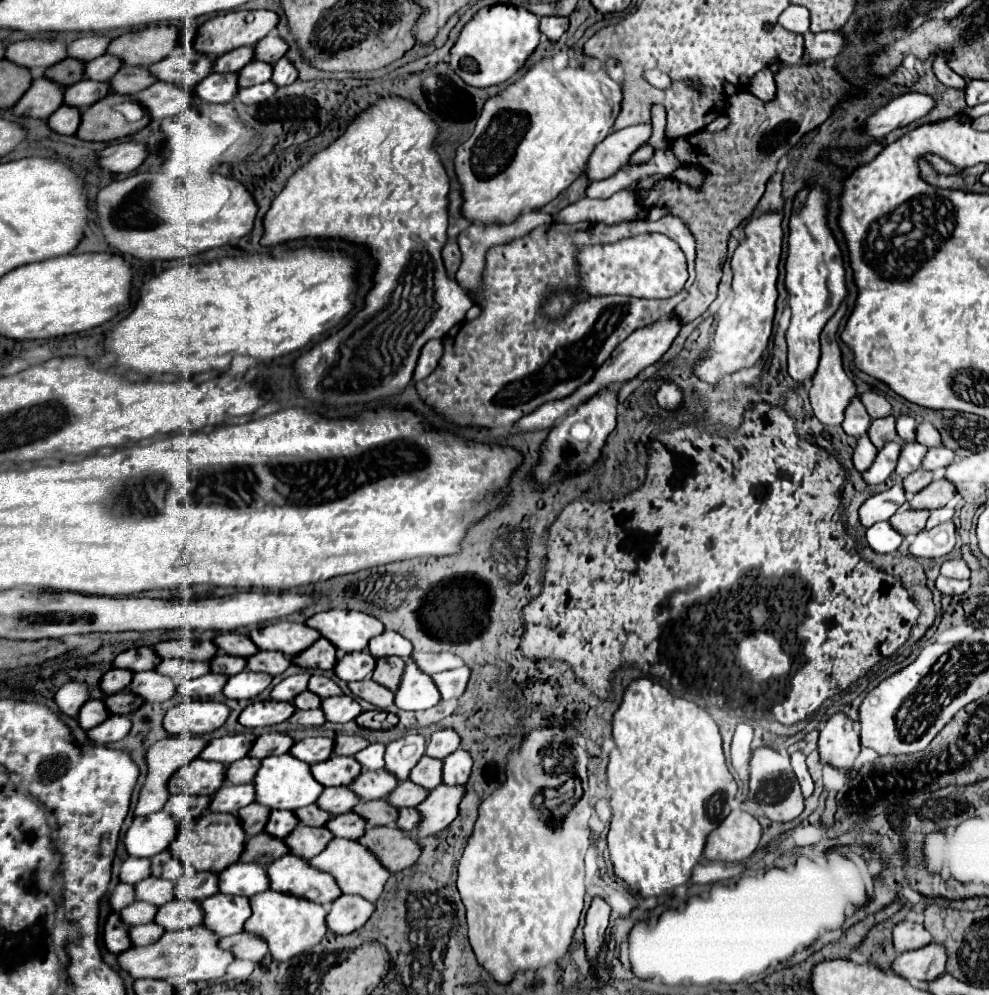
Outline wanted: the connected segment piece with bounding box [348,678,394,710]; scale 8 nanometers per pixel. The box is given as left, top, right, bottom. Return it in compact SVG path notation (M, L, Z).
M364 678L360 682L350 682L348 688L352 690L354 696L358 696L358 698L362 698L362 700L374 704L374 706L380 706L382 710L386 710L394 704L394 694L388 688L376 684L374 680Z

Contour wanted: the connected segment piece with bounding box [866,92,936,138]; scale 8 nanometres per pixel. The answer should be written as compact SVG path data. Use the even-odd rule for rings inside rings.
M908 92L904 96L894 98L890 104L880 108L874 116L868 118L866 130L874 138L884 138L888 132L908 126L934 110L936 100L928 94Z

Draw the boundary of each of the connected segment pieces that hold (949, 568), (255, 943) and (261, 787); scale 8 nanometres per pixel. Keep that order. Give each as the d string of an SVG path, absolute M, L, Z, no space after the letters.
M946 560L940 568L940 574L948 578L970 578L970 568L964 560Z
M246 932L220 938L220 948L228 948L228 952L236 956L236 960L252 960L252 962L260 962L268 952L266 942L262 938Z
M290 754L264 758L260 764L260 770L254 776L254 788L256 788L254 802L268 806L270 810L290 810L290 812L296 808L314 804L322 792L322 786L310 774L310 764L300 762Z

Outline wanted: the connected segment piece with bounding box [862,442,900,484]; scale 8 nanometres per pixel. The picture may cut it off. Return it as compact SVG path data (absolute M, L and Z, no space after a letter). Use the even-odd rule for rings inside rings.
M888 442L868 468L868 472L862 472L862 478L868 484L882 484L896 468L896 460L900 456L900 444L898 442Z

